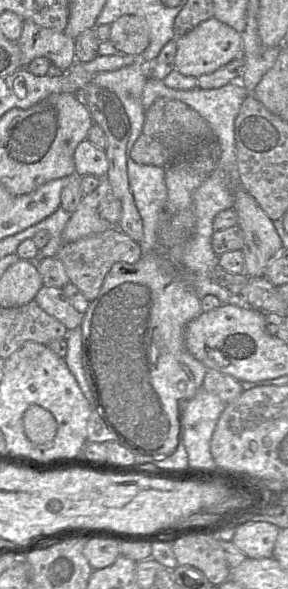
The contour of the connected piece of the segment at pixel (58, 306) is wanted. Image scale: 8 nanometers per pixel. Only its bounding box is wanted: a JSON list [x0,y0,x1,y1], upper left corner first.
[34,285,84,330]

